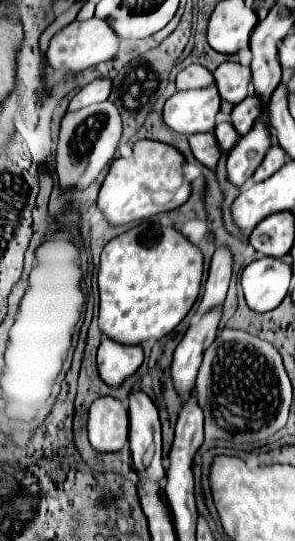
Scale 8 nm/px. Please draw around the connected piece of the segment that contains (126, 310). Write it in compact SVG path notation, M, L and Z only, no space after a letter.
M140 223L114 237L100 255L98 327L104 337L120 345L142 345L168 335L190 311L202 279L202 253L174 227Z

